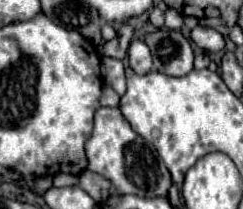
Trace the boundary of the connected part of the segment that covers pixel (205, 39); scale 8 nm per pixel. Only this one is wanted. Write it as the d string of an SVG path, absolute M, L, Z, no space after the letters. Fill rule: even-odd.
M197 26L191 30L191 40L195 40L197 46L201 46L205 52L219 52L225 48L225 36L215 28L203 28Z

